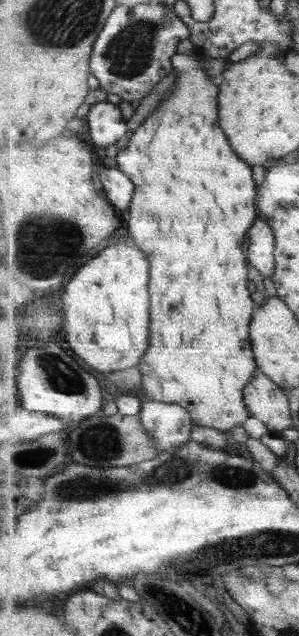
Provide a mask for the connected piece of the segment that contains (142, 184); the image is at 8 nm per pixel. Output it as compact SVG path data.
M195 49L193 54L176 53L172 57L172 65L179 74L178 81L175 82L170 92L161 99L156 107L157 109L135 131L128 147L124 148L116 157L118 157L117 167L124 173L129 174L134 183L138 185L138 193L136 193L133 204L130 206L130 215L132 215L130 217L130 239L136 241L144 249L144 252L148 253L150 263L152 263L151 294L154 305L154 323L150 329L152 333L151 347L140 365L143 372L146 399L181 405L192 413L195 426L210 427L231 434L234 429L242 427L242 424L246 423L249 417L252 417L249 406L246 405L245 390L260 374L259 364L253 349L253 337L251 336L251 324L256 312L258 312L258 305L252 297L254 293L250 291L252 277L248 272L248 259L246 259L246 251L244 251L248 233L260 218L260 212L258 212L259 186L256 177L254 177L254 167L234 151L234 147L232 147L232 143L226 135L226 130L222 128L220 79L214 79L212 75L208 75L208 71L206 71L202 62L202 56L202 53Z

